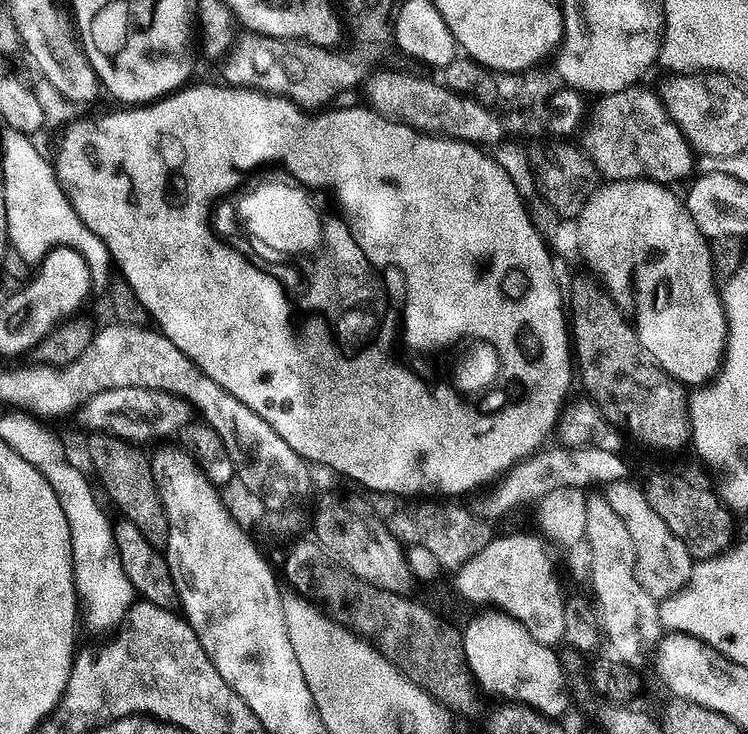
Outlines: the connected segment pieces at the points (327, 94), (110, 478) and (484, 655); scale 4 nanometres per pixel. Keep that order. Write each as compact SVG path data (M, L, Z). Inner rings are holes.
M245 31L231 41L226 55L223 57L225 85L234 88L255 88L258 92L266 92L269 96L285 96L287 100L300 105L305 110L320 110L331 103L339 91L356 88L361 83L360 68L351 64L340 52L332 52L331 47L323 44L307 44L305 40L283 40L273 36L260 36L257 32Z
M93 432L91 435L87 437L88 440L88 460L92 463L92 468L96 471L96 476L100 479L99 487L102 489L104 487L104 492L106 495L112 499L112 504L114 507L120 511L119 515L123 517L125 520L129 520L130 522L134 522L134 526L138 526L138 534L142 534L142 538L146 538L146 542L150 542L155 548L159 548L161 550L168 547L168 523L166 522L166 514L164 513L164 507L162 506L162 498L158 494L158 490L156 489L156 483L154 482L154 474L152 473L152 461L146 455L144 456L145 449L143 447L131 444L128 440L123 440L122 438L115 436L110 432Z
M480 610L477 612L480 613L462 628L464 653L473 679L483 689L485 687L488 691L500 696L498 698L505 698L517 704L529 704L544 716L560 718L560 715L568 708L568 681L570 680L566 675L561 657L558 654L556 657L557 649L538 642L532 637L530 630L522 626L522 622L518 622L513 616L508 616L504 611Z

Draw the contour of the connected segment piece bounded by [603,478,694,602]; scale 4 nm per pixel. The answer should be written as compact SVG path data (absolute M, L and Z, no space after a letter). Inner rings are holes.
M631 479L616 480L603 489L606 502L626 522L626 530L634 542L634 558L636 559L636 577L646 590L646 594L653 596L658 602L666 596L672 596L685 584L692 573L693 558L688 547L676 537L646 498L643 487L639 483L631 484Z

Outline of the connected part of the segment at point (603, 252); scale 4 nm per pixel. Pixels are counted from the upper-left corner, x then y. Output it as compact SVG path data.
M656 180L601 183L575 217L576 240L580 243L581 258L588 263L587 271L611 294L636 331L645 353L681 384L698 386L719 371L727 339L727 320L724 301L712 274L709 237L694 226L687 203L672 191L669 185Z

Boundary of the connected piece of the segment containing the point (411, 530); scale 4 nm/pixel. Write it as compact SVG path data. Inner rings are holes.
M424 498L419 502L408 502L405 508L400 508L392 517L387 517L386 523L388 529L390 529L397 540L405 546L426 546L438 558L438 562L444 570L458 570L466 562L470 562L470 558L474 558L485 546L488 545L488 541L492 539L494 532L490 530L489 521L481 518L471 507L463 508L460 502L440 502L444 504L435 504L435 499Z

